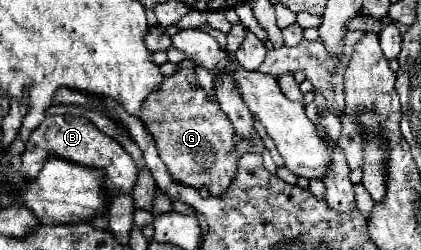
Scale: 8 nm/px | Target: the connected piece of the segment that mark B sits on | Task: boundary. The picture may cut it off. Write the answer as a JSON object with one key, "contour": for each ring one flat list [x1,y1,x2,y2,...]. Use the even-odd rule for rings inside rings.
{"contour":[[53,115,47,117,37,131,33,131,29,143,25,145,25,153,21,155,21,173,25,179,37,179,41,165,45,165,45,155,57,155,59,159,69,159,73,163,83,163,83,167,93,167,105,171,105,193,115,197,121,193,133,193,137,183,139,169,131,155,109,135,101,133,89,119,85,117,69,117,69,115]]}

